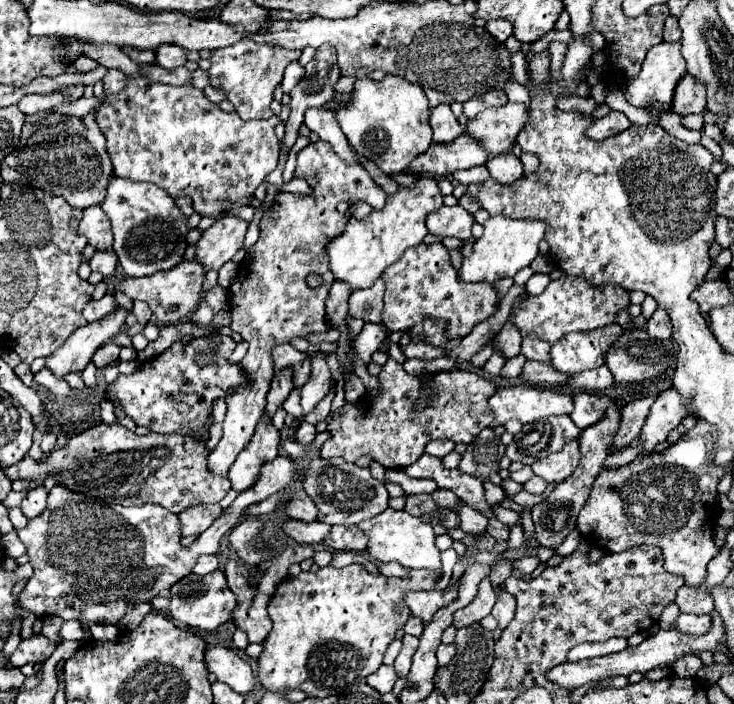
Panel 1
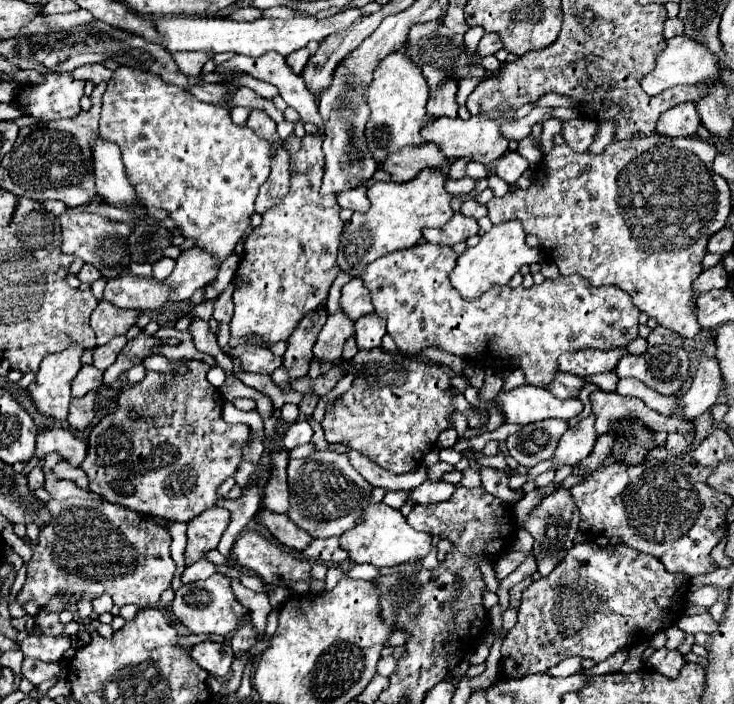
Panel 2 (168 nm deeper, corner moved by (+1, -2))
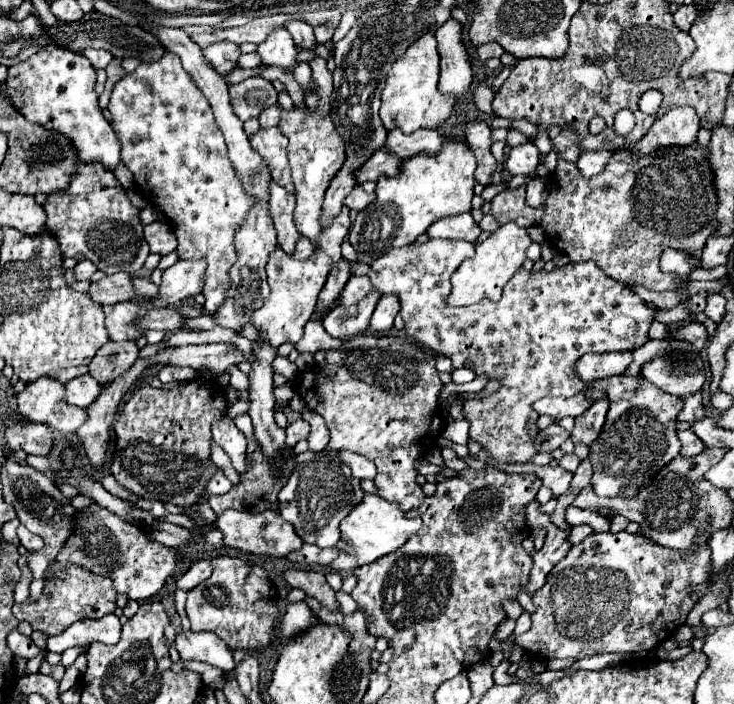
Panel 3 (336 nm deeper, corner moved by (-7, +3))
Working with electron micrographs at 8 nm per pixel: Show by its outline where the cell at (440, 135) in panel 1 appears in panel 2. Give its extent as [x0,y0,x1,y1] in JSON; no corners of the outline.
[427,82,457,118]

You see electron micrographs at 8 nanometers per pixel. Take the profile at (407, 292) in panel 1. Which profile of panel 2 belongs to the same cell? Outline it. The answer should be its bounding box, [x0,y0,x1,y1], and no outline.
[361,242,639,388]

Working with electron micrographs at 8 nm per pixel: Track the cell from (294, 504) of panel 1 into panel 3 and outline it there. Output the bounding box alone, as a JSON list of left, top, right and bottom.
[241,325,285,455]

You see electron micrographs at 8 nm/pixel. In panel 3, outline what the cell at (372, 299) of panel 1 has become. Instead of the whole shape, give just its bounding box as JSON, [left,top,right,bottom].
[339,275,373,305]

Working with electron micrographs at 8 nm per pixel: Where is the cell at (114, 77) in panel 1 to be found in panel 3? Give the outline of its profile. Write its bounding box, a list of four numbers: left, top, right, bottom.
[85,49,113,69]

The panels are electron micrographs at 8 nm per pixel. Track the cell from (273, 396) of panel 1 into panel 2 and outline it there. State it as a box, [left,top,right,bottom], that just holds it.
[283,310,327,380]

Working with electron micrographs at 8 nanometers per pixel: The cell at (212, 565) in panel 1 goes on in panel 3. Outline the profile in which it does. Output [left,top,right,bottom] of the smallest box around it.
[177,561,211,591]

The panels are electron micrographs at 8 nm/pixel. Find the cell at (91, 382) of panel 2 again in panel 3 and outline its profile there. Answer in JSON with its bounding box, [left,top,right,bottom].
[65,375,101,407]

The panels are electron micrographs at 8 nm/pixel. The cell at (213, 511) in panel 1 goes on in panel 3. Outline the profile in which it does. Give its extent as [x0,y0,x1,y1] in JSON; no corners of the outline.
[217,511,303,557]

